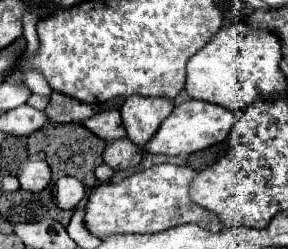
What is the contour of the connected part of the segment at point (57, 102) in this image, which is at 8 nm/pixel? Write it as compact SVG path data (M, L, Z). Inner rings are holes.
M53 92L51 94L51 102L47 104L47 108L43 110L47 120L51 124L59 124L59 122L83 122L87 118L91 118L95 112L93 112L93 106L89 104L83 104L83 102L77 102L65 94L57 94Z

